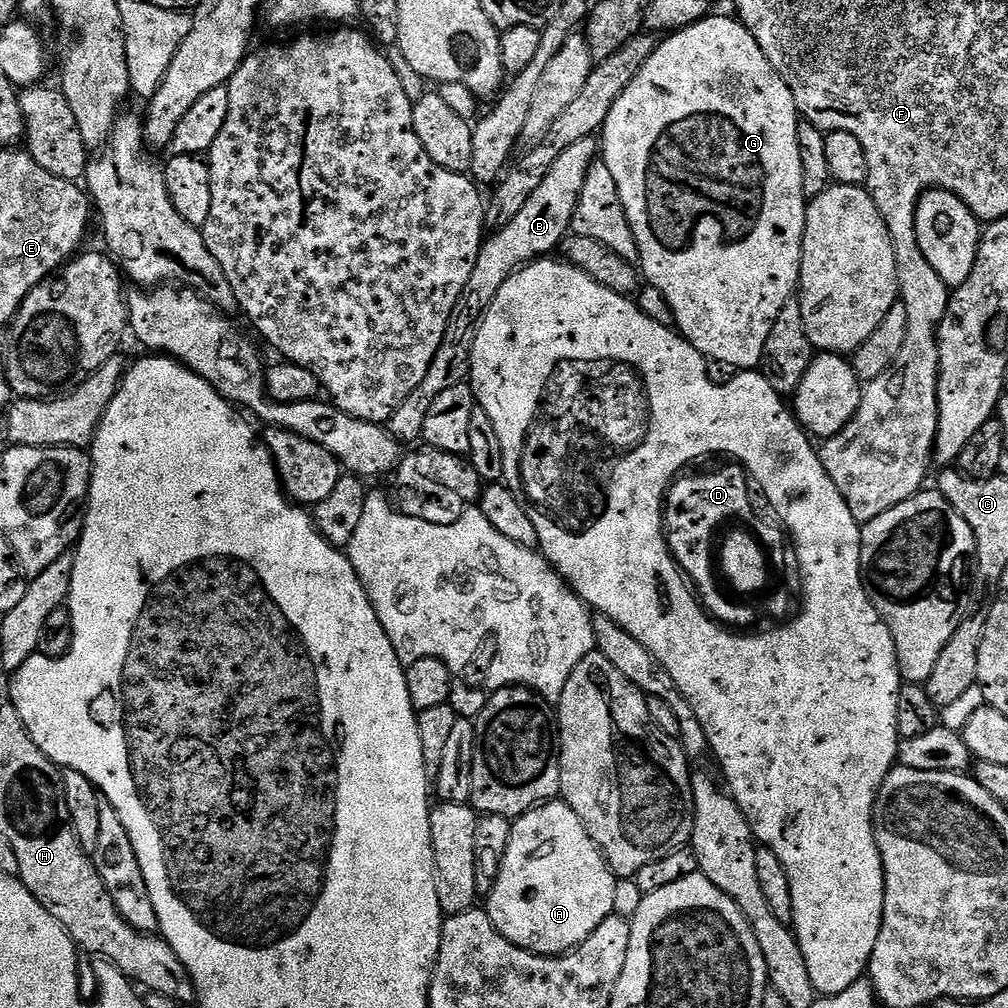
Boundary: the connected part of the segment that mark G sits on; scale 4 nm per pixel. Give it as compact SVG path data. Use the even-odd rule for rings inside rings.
M709 14L688 28L671 33L664 41L652 49L650 58L642 70L622 90L622 98L614 102L614 110L606 118L602 129L602 159L610 166L614 182L618 182L618 194L634 230L638 242L640 259L639 271L651 287L657 288L670 302L675 331L684 337L684 341L694 350L698 350L709 362L717 360L720 364L729 364L732 370L756 370L761 367L766 350L766 342L772 338L772 331L777 320L785 315L784 307L788 299L795 297L800 282L800 255L804 245L804 227L808 205L802 190L802 158L798 154L798 113L796 103L786 86L786 82L770 66L766 54L750 34L745 24L739 19L728 16Z

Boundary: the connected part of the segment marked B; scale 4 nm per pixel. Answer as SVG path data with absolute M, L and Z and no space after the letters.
M593 137L582 138L582 142L574 142L567 150L562 150L562 155L550 166L550 174L542 178L538 190L530 194L526 206L518 210L514 222L510 226L502 226L480 245L478 262L474 262L474 274L470 274L470 282L466 282L466 290L462 290L462 298L452 311L450 322L446 326L446 334L442 338L442 346L438 346L438 354L434 354L434 362L430 362L430 370L426 378L394 410L394 414L386 422L388 433L400 441L401 445L412 446L415 440L419 441L424 434L426 426L426 413L434 403L434 398L442 394L442 390L450 390L450 386L458 386L469 379L471 370L471 346L475 340L477 325L488 307L494 302L498 290L521 268L529 265L534 260L547 257L555 253L569 235L574 210L578 206L578 198L582 194L582 182L586 182L586 170L598 159L598 144Z

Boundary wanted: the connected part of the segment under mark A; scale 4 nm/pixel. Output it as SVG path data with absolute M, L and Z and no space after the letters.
M549 802L515 817L506 850L499 857L500 873L492 884L486 911L490 922L514 946L536 956L563 956L580 947L607 916L618 908L618 880L604 858L600 847L592 841L586 826L563 802Z

